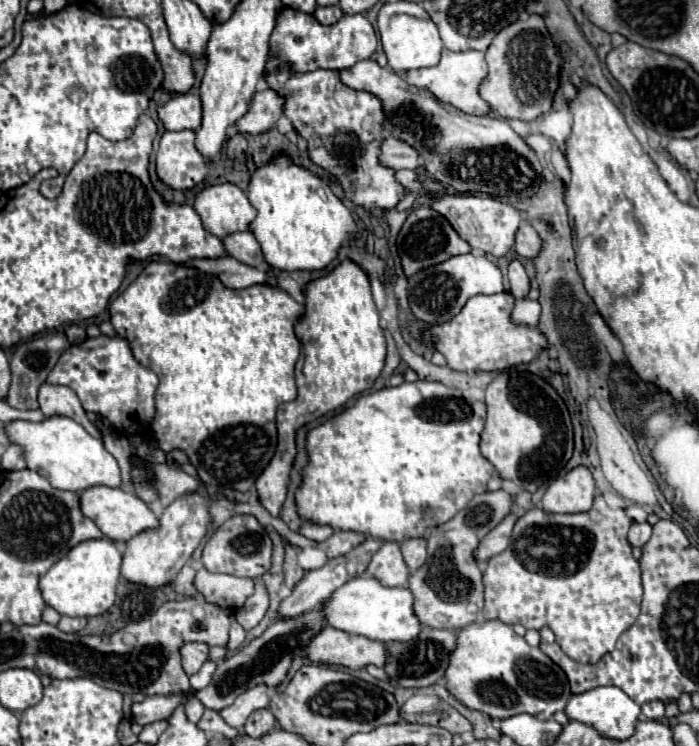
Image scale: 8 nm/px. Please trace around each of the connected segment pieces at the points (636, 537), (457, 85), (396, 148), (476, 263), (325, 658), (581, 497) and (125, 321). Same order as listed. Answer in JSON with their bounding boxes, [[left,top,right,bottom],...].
[[628,522,652,548],[406,50,492,116],[380,136,422,170],[408,254,504,324],[306,626,388,670],[542,466,596,514],[110,262,304,492]]

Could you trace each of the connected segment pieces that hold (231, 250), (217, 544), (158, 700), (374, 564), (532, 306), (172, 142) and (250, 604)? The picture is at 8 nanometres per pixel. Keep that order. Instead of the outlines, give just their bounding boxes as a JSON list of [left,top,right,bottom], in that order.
[[224,230,264,266],[202,514,272,578],[130,694,186,726],[368,542,410,586],[512,298,540,326],[156,132,210,190],[236,580,268,632]]

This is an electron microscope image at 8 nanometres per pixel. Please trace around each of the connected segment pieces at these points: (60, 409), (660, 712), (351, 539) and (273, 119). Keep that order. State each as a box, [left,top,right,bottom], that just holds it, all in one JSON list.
[[38,384,102,438],[642,700,664,720],[318,530,366,558],[236,88,284,134]]

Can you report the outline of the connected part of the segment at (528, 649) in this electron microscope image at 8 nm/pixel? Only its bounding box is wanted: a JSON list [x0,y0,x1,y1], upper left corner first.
[444,620,572,720]

